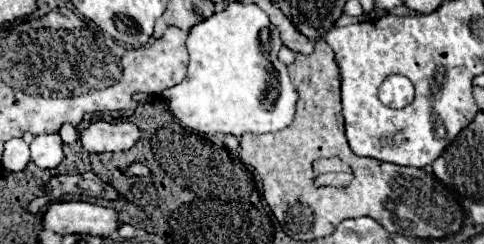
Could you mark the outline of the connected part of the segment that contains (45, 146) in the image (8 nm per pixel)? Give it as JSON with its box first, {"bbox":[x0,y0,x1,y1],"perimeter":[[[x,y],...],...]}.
{"bbox":[32,135,64,169],"perimeter":[[[36,135],[32,145],[32,161],[38,163],[42,169],[54,169],[60,165],[64,153],[62,153],[62,139],[60,135]]]}

